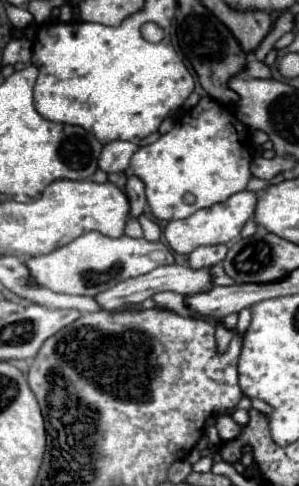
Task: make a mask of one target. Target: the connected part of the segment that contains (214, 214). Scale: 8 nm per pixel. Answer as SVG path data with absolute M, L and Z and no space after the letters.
M243 190L243 192L237 192L233 196L229 196L225 202L219 202L219 204L213 204L211 208L203 208L203 210L197 210L195 214L191 214L189 218L185 220L171 220L165 230L163 230L163 236L169 244L169 248L177 254L191 254L195 248L199 246L215 246L215 244L231 244L233 240L239 238L239 232L241 228L245 226L245 222L253 216L253 210L255 210L255 204L257 204L257 194L255 192L249 192L249 190Z

